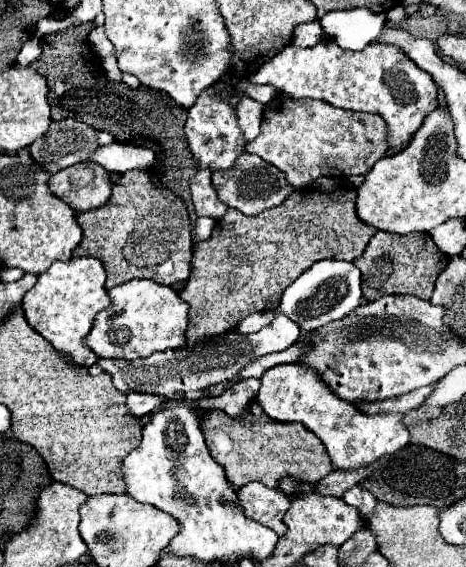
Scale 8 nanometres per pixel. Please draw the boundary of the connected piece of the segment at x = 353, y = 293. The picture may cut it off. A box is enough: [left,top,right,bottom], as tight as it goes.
[277,259,361,331]

